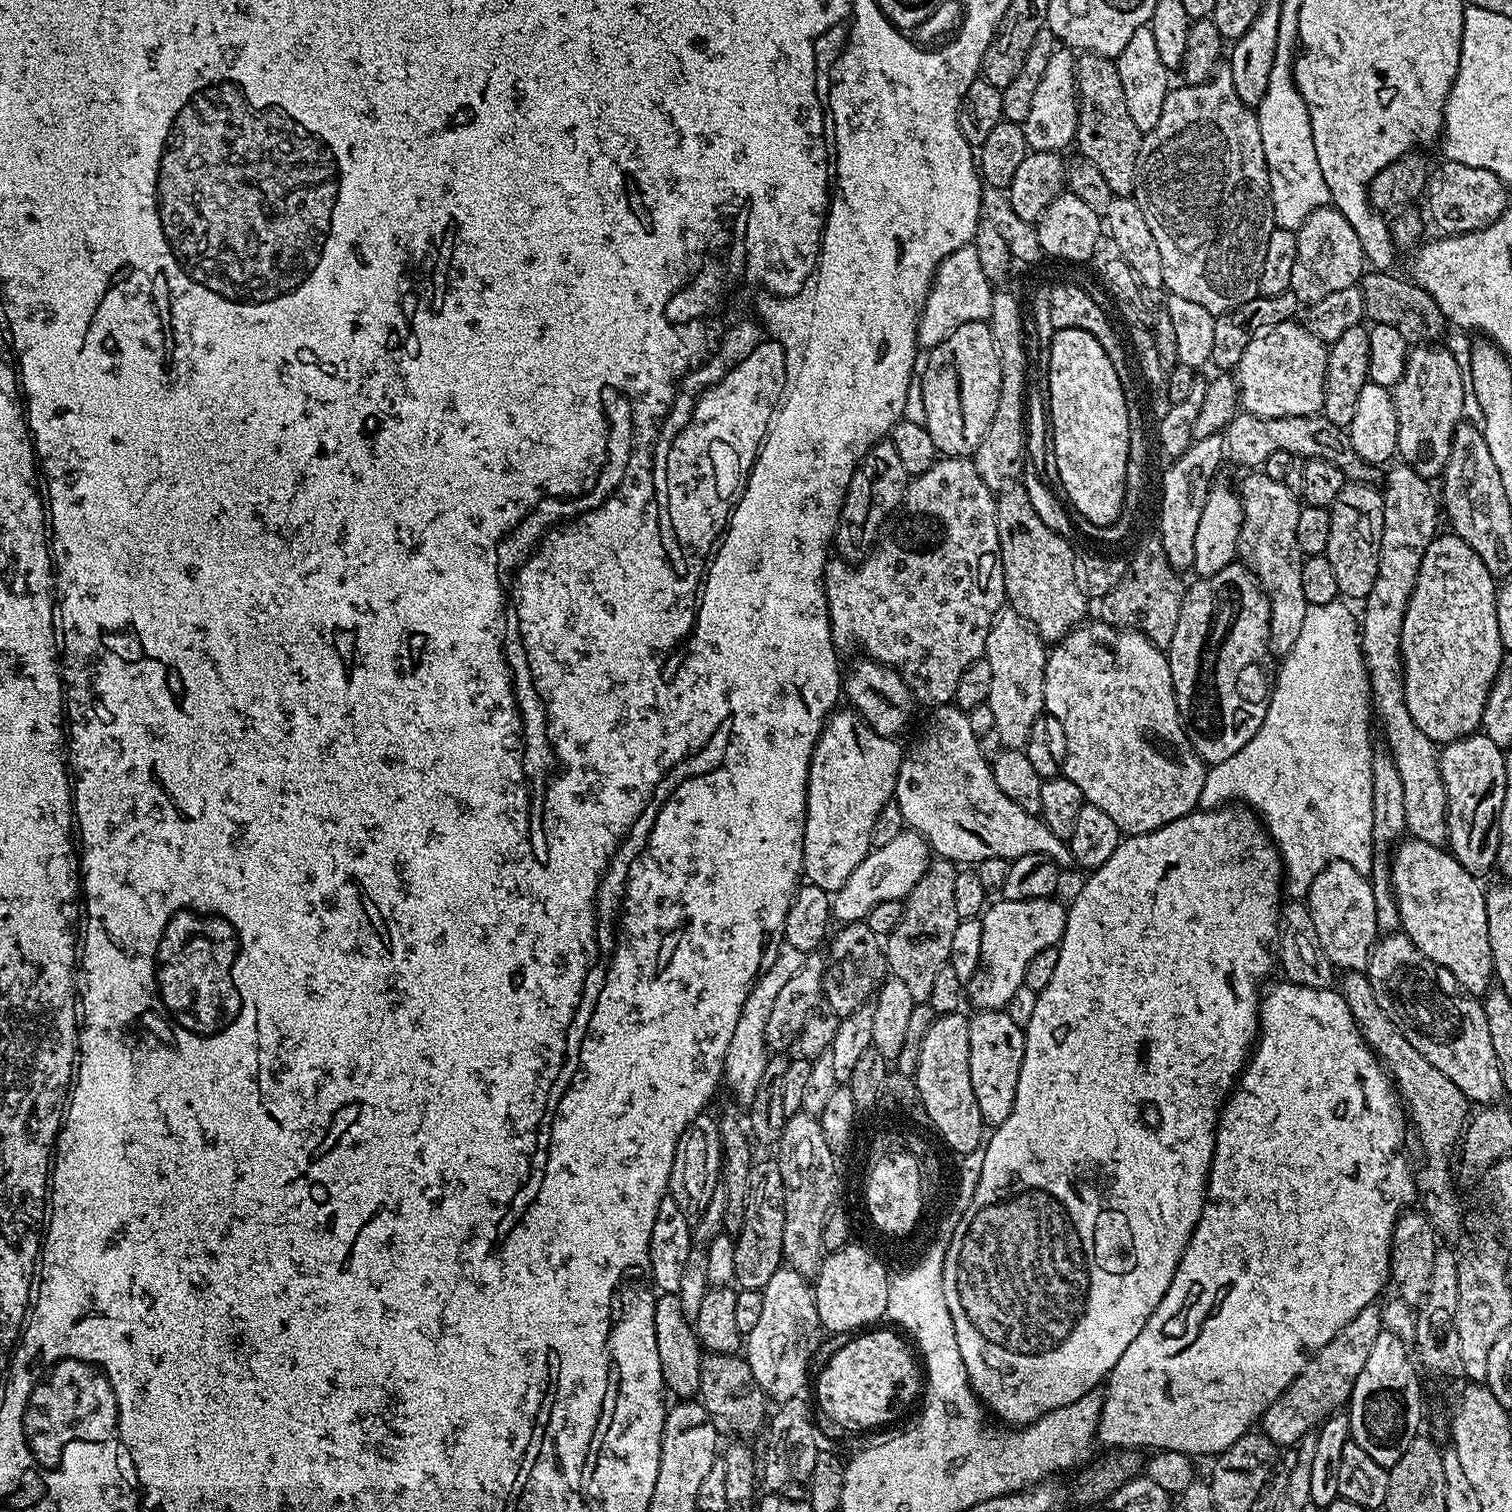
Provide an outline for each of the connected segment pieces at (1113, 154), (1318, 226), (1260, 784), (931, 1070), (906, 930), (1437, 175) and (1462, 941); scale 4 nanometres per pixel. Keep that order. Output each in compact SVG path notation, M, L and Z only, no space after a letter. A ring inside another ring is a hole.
M1117 80L1110 82L1105 85L1100 82L1081 81L1079 83L1078 103L1080 113L1078 114L1074 144L1075 147L1080 147L1077 148L1079 155L1090 158L1090 162L1094 162L1094 166L1098 166L1098 171L1102 173L1102 178L1106 178L1106 186L1110 186L1113 197L1128 198L1133 195L1136 186L1136 163L1138 162L1142 133L1138 130L1138 126L1134 126L1134 121L1126 110L1126 98L1122 94L1120 82Z
M1335 206L1319 208L1306 218L1306 222L1296 232L1298 242L1298 258L1294 261L1293 280L1290 291L1296 295L1301 305L1309 306L1328 294L1337 293L1346 287L1355 285L1366 271L1366 247L1360 241L1358 228L1336 209Z
M1340 598L1325 604L1308 605L1306 618L1302 618L1298 642L1294 642L1292 649L1281 659L1284 661L1281 662L1276 676L1274 672L1274 687L1268 697L1268 709L1262 726L1254 738L1232 758L1211 765L1205 771L1202 782L1199 803L1201 809L1231 805L1235 801L1232 799L1237 796L1240 799L1237 801L1243 802L1260 817L1268 835L1272 837L1273 844L1280 851L1280 859L1284 866L1282 888L1287 899L1292 902L1300 902L1307 897L1308 888L1316 877L1314 870L1318 870L1314 860L1322 854L1342 854L1341 861L1350 862L1354 870L1365 874L1371 873L1372 870L1374 806L1370 806L1370 802L1374 802L1374 798L1370 798L1370 794L1374 794L1374 745L1372 732L1368 729L1370 687L1368 669L1364 666L1364 652L1360 648L1358 616L1347 607L1351 608ZM1312 790L1340 792L1338 796L1342 796L1342 812L1328 810L1340 808L1340 798L1326 798L1326 814L1330 814L1328 818L1324 818L1324 794L1316 798L1316 814L1320 814L1320 838L1316 840L1316 844L1306 842L1306 838L1302 838L1304 826L1298 818L1300 814L1310 812ZM1352 798L1364 808L1358 808L1358 804L1350 804ZM1350 806L1354 810L1352 818ZM1356 810L1364 810L1364 820L1356 820L1358 816L1362 818L1362 814L1356 814ZM1334 832L1342 838L1340 844L1348 848L1334 848L1338 846L1338 840L1336 844L1332 842Z
M963 1011L937 1015L930 1030L926 1030L926 1038L922 1038L922 1050L918 1054L914 1081L925 1102L926 1114L937 1128L986 1128L970 1083L970 1026L969 1017L964 1015Z
M936 858L929 863L926 874L903 901L898 926L886 938L888 970L904 983L916 1004L926 1004L938 970L948 963L950 941L961 919L954 910L954 878L958 868L951 860Z
M1444 160L1431 169L1426 189L1427 215L1444 234L1457 236L1463 232L1482 230L1490 226L1506 210L1510 203L1509 189L1490 170L1478 170L1478 166L1462 166L1462 162Z
M1411 838L1395 845L1392 889L1396 891L1400 928L1430 962L1440 965L1465 993L1476 998L1483 997L1494 984L1485 889L1480 884L1441 845Z

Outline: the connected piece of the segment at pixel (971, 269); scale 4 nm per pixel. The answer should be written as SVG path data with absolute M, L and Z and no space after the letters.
M975 243L968 244L962 250L954 250L954 254L950 254L936 267L932 288L928 291L928 297L916 327L917 345L924 350L937 348L950 333L958 330L958 326L966 322L987 321L993 291L992 281L986 278L986 273L982 270L982 262L978 262Z

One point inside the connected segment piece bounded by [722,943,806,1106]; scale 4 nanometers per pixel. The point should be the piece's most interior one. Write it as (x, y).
(746, 1057)

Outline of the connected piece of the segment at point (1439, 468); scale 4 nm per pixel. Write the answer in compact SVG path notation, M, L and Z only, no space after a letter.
M1416 346L1409 351L1402 378L1391 394L1398 414L1396 451L1399 459L1419 476L1433 478L1443 473L1450 458L1454 430L1465 419L1465 391L1466 373L1458 370L1458 362L1454 362L1454 354L1447 346Z

